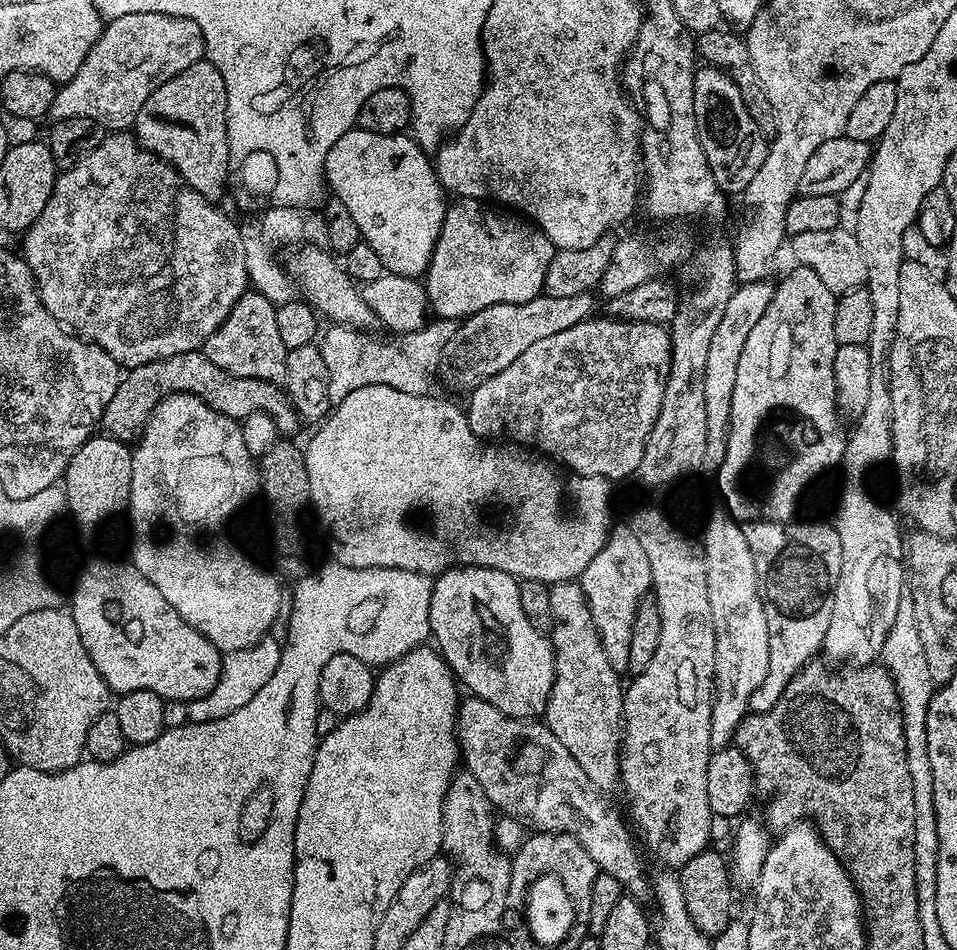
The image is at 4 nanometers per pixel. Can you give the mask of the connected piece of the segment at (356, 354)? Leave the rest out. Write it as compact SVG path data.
M435 319L428 328L432 342L424 349L416 350L421 338L419 333L405 333L401 336L380 340L361 329L347 325L331 325L321 335L318 347L329 374L329 400L331 405L338 405L358 386L391 386L403 393L422 394L427 391L426 378L430 372L437 371L441 360L442 346L457 333L459 321Z

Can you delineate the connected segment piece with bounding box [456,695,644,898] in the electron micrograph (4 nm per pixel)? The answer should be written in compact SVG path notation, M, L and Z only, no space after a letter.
M469 695L467 699L461 699L456 710L458 752L463 767L474 774L482 790L486 790L486 798L490 798L493 809L500 811L501 808L500 812L505 817L513 817L525 825L533 824L536 832L564 832L572 836L582 846L582 850L590 854L603 875L616 878L625 893L636 898L642 897L644 872L640 869L640 862L628 838L629 829L623 819L620 821L618 817L612 816L611 810L600 798L601 793L586 778L586 774L582 774L578 762L570 758L570 750L566 750L562 742L552 737L552 732L543 722L516 720L513 716L503 716L494 704L480 700L477 696Z

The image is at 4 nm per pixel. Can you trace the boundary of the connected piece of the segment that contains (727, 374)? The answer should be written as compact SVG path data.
M756 280L753 284L740 284L736 293L726 302L718 327L714 330L714 339L710 342L710 351L706 357L706 374L702 378L702 394L706 394L706 426L709 437L717 436L720 442L728 439L728 415L730 402L734 394L734 381L738 375L738 358L742 358L742 346L750 330L754 330L758 318L766 312L766 306L772 297L773 285L768 280Z

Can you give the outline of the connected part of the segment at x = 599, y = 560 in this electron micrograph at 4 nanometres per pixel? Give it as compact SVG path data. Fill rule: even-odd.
M630 526L624 528L613 527L608 533L608 540L594 558L590 558L590 566L578 578L581 591L584 592L584 601L588 603L588 610L592 615L592 622L596 633L600 636L600 645L610 662L610 666L617 674L628 668L630 656L630 634L636 617L635 608L641 600L649 595L652 586L650 574L650 558L646 558L646 550L642 550L642 542L638 542L636 532ZM607 556L624 556L628 564L636 564L636 572L632 568L604 568L608 564ZM595 584L600 584L596 592L608 604L595 604L596 596L591 592Z

